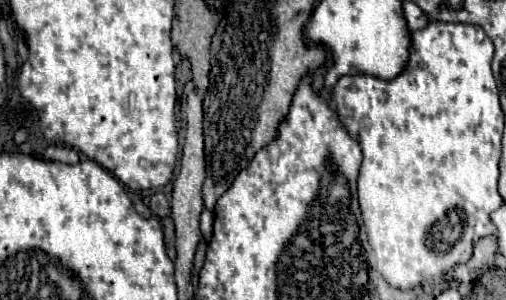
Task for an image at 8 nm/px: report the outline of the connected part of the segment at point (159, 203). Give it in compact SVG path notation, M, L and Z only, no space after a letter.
M156 192L150 200L150 210L154 216L158 218L164 218L164 216L170 216L170 200L162 194L162 192Z

